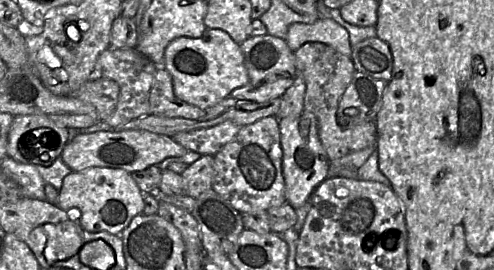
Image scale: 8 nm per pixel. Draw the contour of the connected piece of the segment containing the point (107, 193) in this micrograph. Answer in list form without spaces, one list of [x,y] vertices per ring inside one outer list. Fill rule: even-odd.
[[[91,167],[65,176],[57,206],[64,211],[72,211],[71,214],[79,218],[86,231],[106,231],[120,236],[136,215],[144,213],[143,195],[131,173],[116,168]]]

